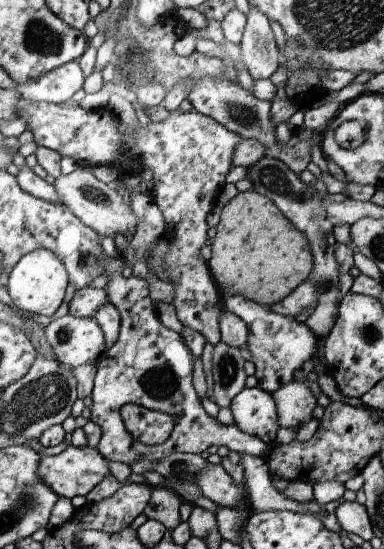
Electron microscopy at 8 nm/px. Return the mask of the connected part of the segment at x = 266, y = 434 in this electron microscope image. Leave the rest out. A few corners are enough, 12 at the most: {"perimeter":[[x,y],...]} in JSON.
{"perimeter":[[244,387],[230,404],[246,434],[274,443],[276,404],[260,387]]}

